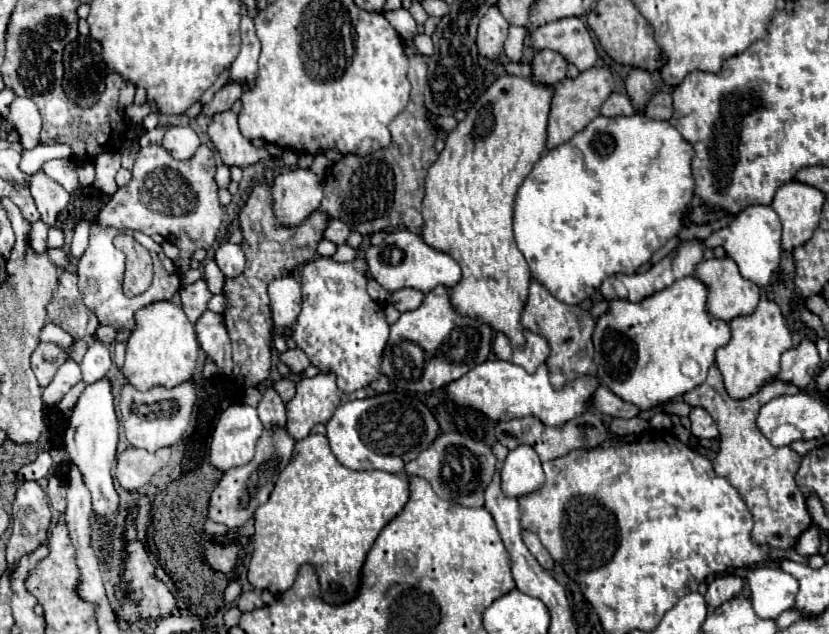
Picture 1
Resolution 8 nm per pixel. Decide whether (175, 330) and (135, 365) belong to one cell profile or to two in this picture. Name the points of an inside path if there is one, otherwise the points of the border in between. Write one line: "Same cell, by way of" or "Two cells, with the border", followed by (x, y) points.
Same cell, by way of (177, 338)

